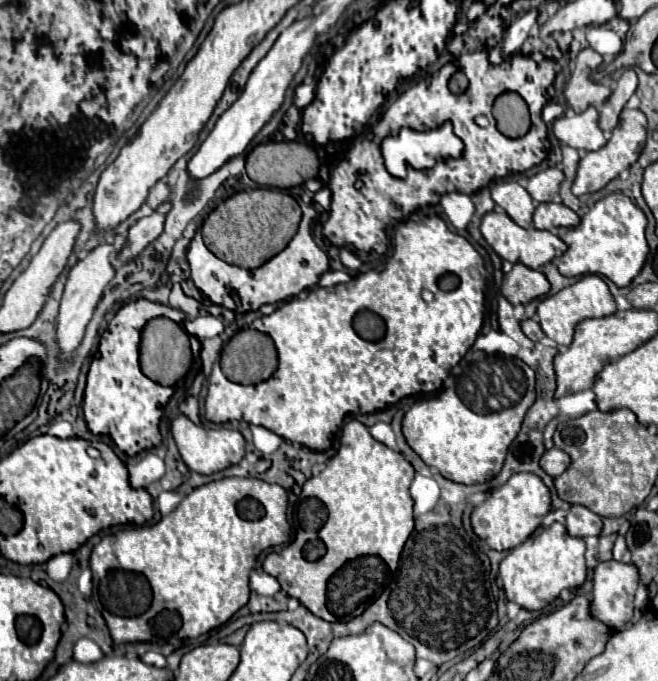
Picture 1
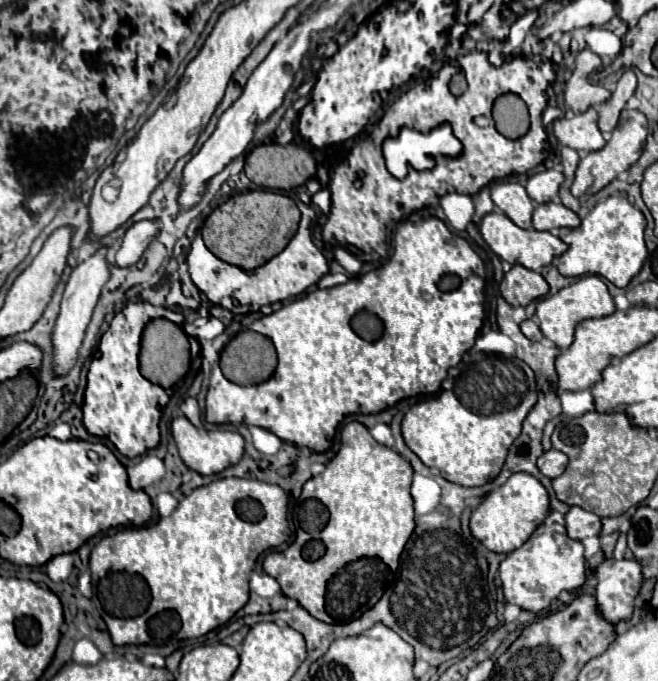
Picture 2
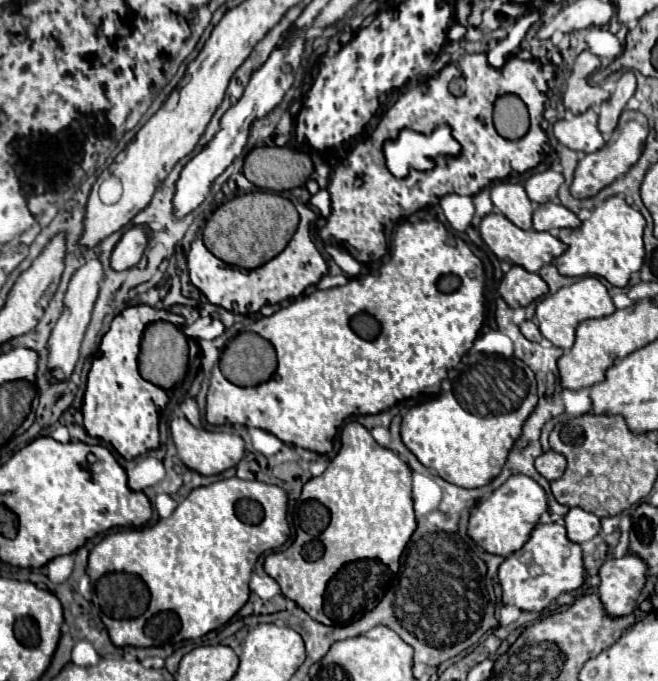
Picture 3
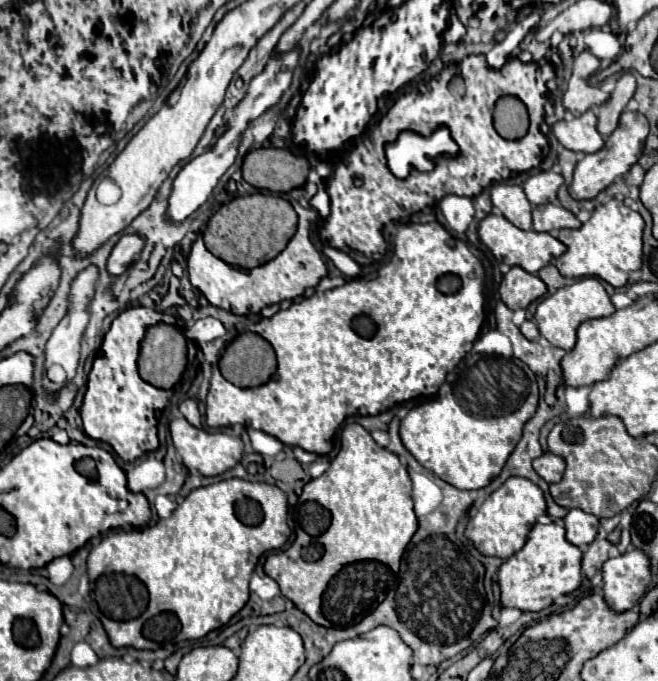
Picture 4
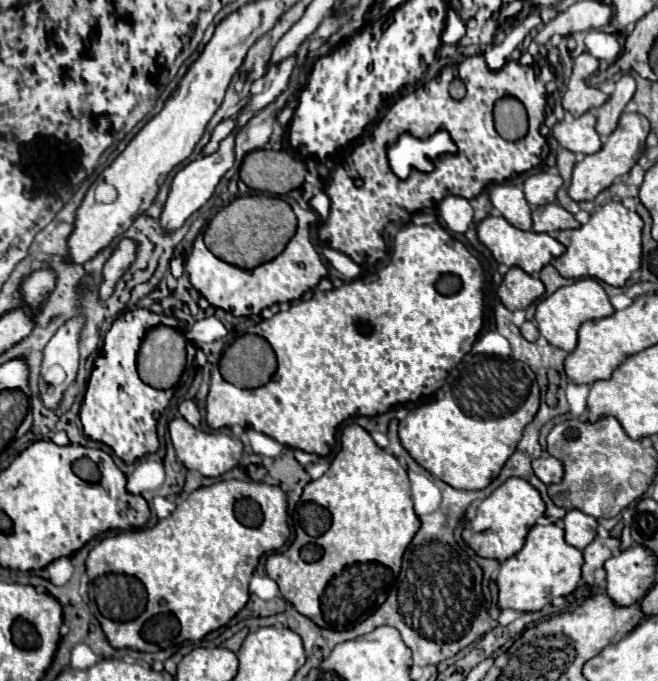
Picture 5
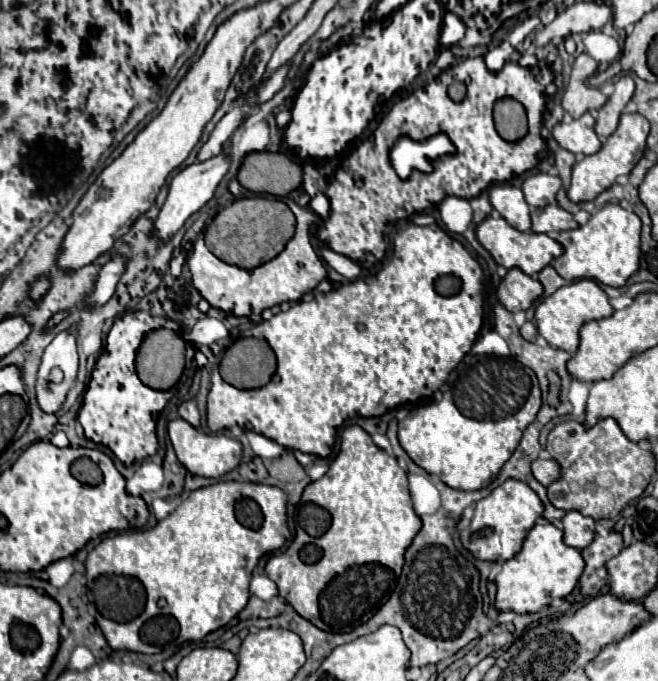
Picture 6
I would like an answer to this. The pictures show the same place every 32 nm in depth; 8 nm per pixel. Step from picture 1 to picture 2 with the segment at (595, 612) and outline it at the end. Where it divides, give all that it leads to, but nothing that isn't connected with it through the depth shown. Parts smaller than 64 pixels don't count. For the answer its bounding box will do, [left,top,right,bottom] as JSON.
[596,560,642,624]

